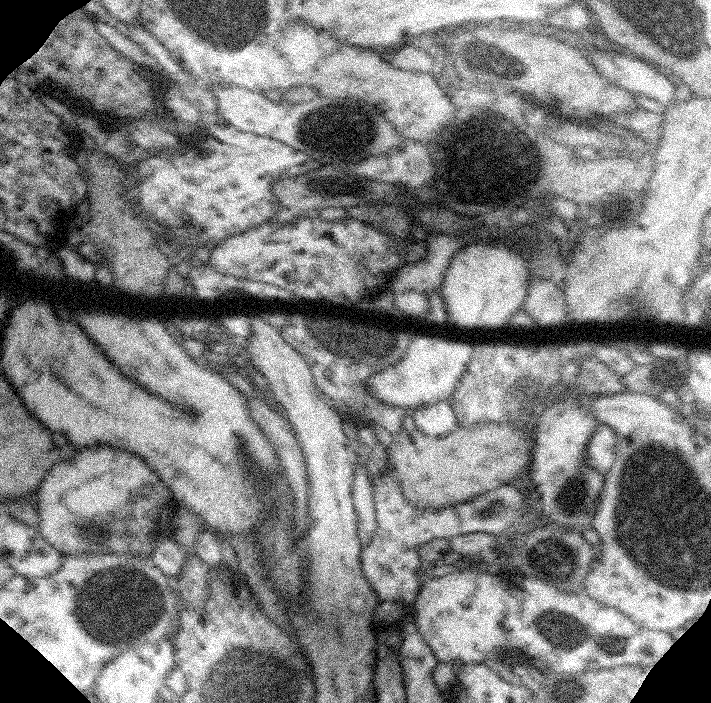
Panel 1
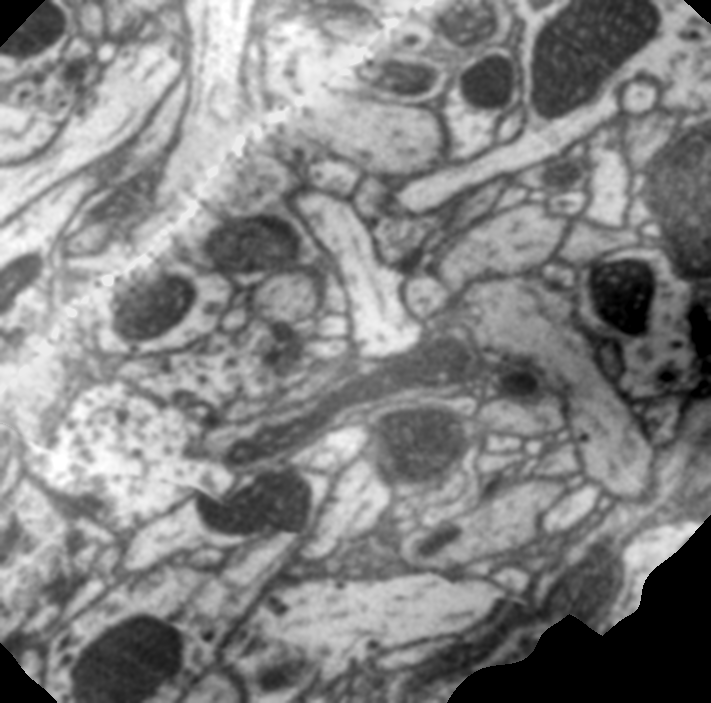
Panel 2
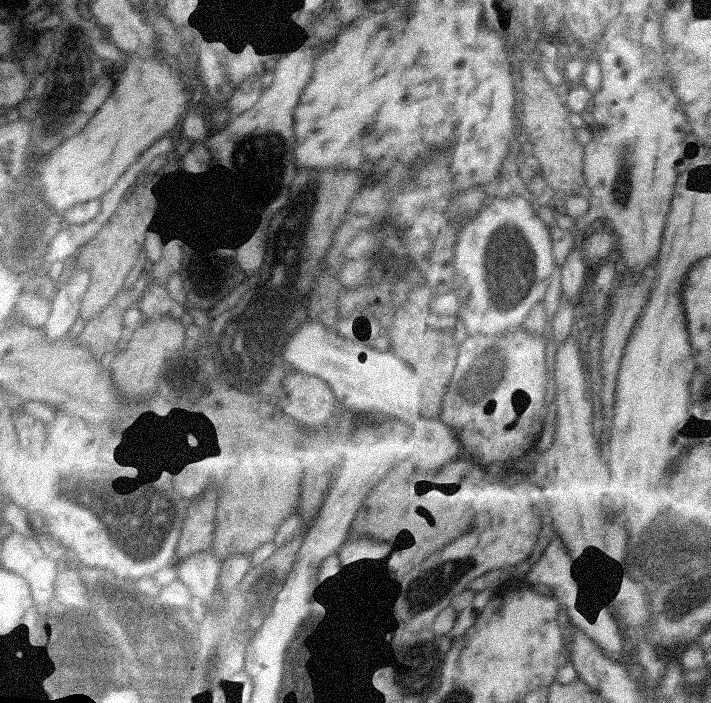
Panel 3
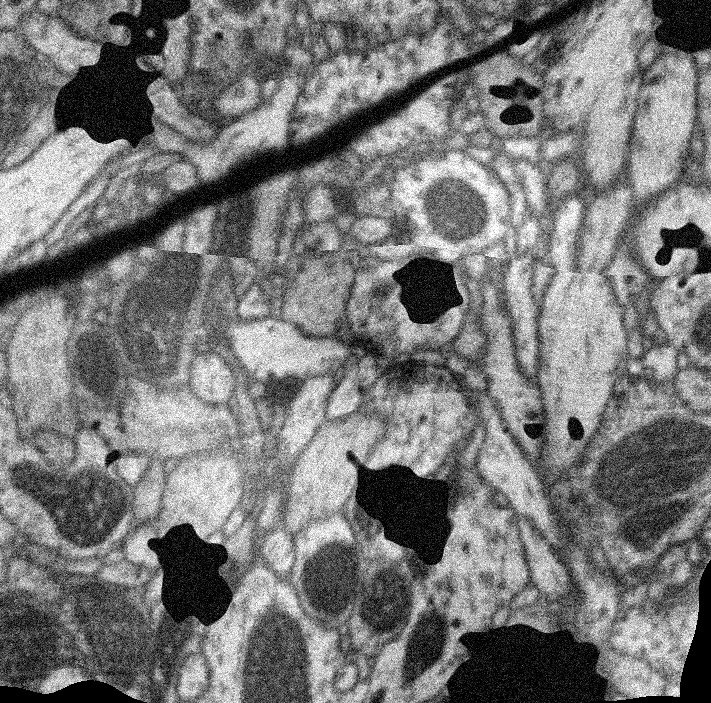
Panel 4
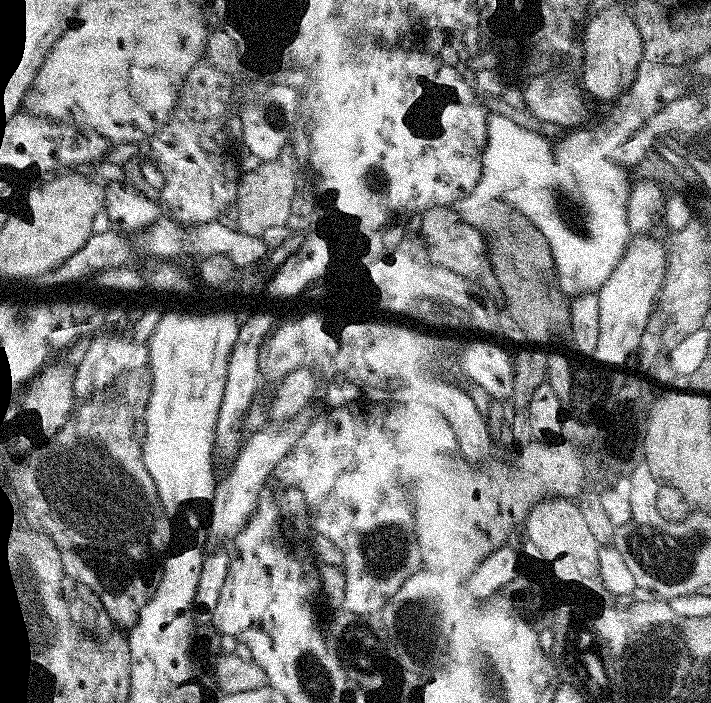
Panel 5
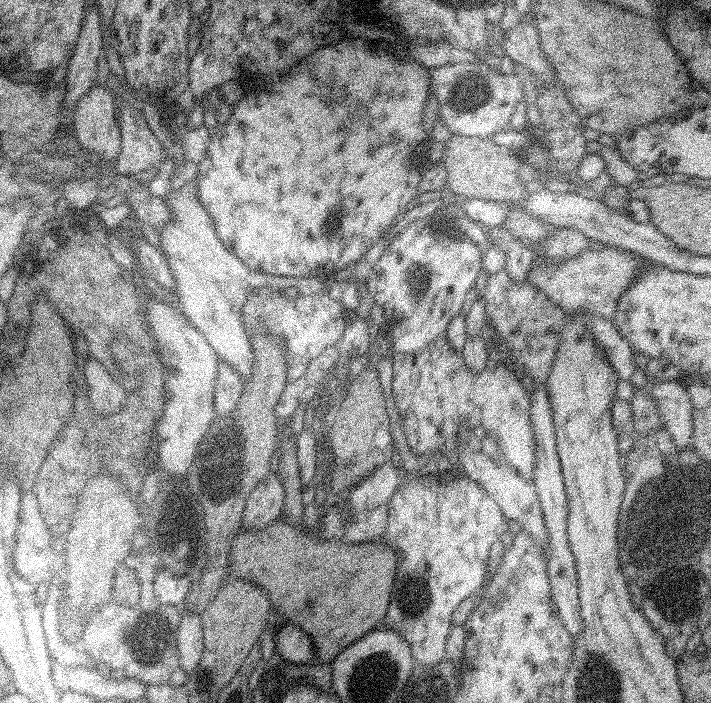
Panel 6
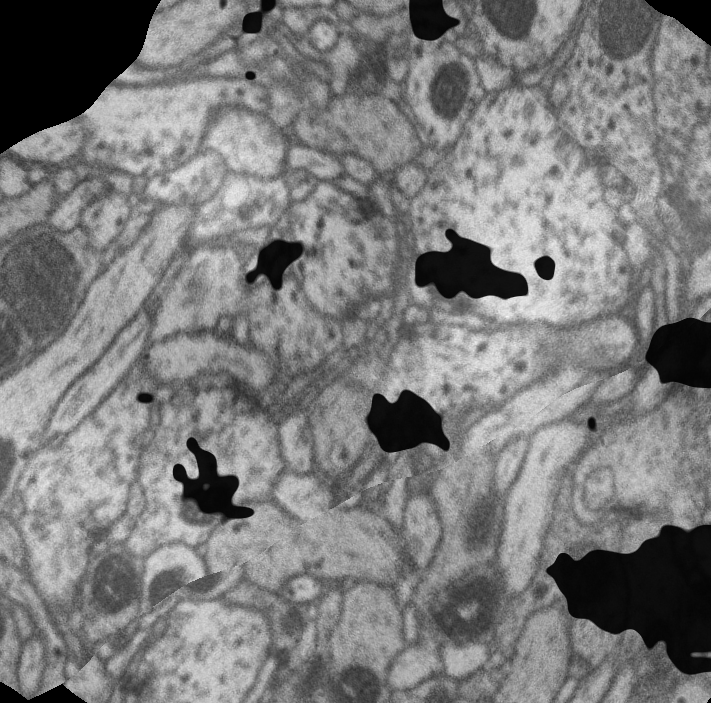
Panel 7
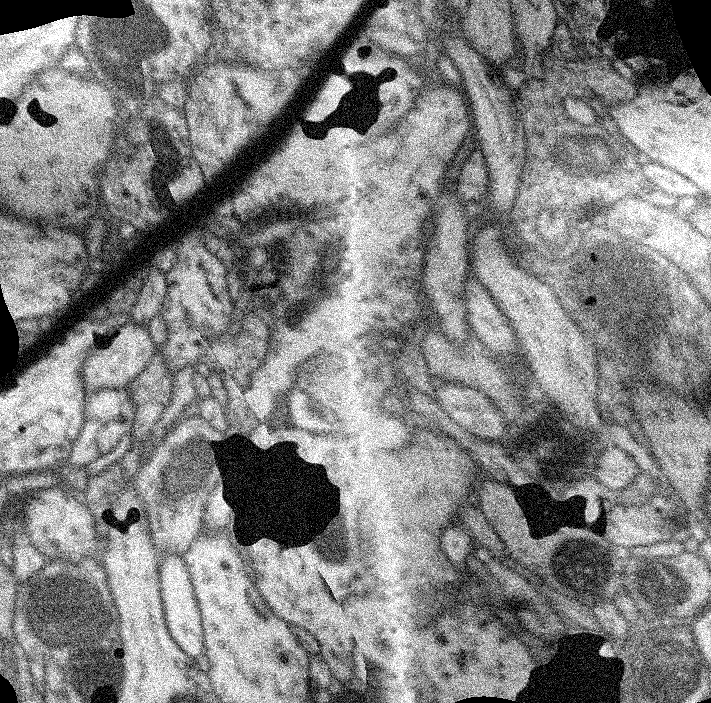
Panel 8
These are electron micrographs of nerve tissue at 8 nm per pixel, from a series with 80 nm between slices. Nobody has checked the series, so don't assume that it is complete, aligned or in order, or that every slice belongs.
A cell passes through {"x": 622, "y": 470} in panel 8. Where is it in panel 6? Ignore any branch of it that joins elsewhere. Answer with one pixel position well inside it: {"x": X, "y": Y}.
{"x": 172, "y": 590}

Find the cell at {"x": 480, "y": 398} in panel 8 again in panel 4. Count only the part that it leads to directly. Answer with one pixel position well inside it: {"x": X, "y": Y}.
{"x": 211, "y": 380}

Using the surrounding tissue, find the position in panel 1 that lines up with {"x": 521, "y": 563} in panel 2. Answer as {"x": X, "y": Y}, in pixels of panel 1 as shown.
{"x": 588, "y": 38}

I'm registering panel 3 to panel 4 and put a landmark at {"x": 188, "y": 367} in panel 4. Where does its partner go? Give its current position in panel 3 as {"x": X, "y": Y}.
{"x": 279, "y": 385}

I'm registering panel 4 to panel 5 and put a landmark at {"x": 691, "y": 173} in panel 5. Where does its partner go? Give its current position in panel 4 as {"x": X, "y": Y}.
{"x": 138, "y": 161}

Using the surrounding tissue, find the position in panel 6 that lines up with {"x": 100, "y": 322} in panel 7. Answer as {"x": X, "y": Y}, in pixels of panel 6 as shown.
{"x": 592, "y": 511}

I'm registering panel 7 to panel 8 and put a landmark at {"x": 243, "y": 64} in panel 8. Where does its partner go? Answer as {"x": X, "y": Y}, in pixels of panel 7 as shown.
{"x": 553, "y": 107}

